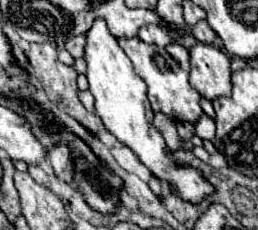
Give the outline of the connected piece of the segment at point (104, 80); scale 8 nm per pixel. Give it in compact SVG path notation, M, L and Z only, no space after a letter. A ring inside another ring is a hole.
M95 19L91 31L87 31L85 61L87 61L89 91L91 91L93 97L95 97L95 113L101 117L103 125L107 127L107 131L111 131L117 141L121 141L125 147L129 147L129 149L141 159L141 163L151 171L151 175L155 175L157 179L169 183L169 187L177 189L177 193L179 193L179 197L181 197L183 201L197 205L197 203L201 203L207 195L213 195L213 193L215 193L215 187L201 175L199 169L195 169L195 167L191 167L191 165L179 165L179 163L171 157L171 151L165 147L163 135L159 133L152 123L154 112L151 111L149 101L147 101L147 85L145 85L145 81L133 71L133 65L131 65L129 57L127 57L125 51L119 47L117 39L109 33L107 25L103 23L103 19Z

